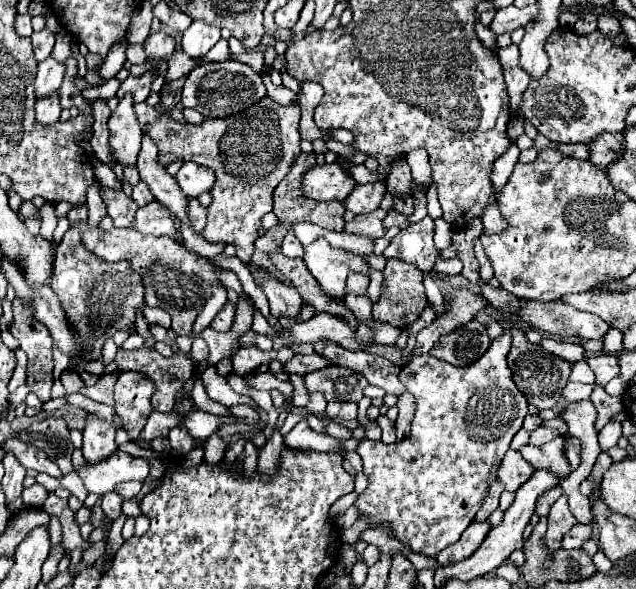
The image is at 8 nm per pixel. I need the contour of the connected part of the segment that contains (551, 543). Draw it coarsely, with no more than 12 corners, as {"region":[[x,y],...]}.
{"region":[[566,496],[556,500],[548,516],[548,550],[560,548],[562,536],[576,518]]}

